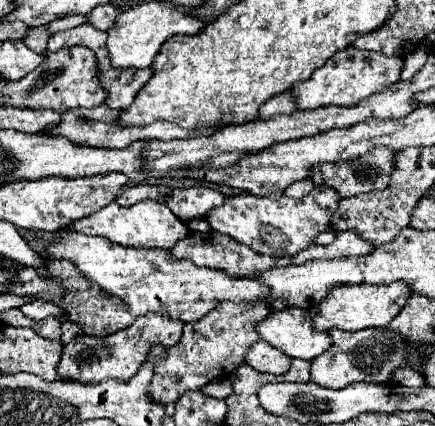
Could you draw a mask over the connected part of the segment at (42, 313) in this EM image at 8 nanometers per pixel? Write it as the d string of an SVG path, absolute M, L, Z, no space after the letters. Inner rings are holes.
M44 300L28 302L20 308L20 312L30 320L40 320L46 316L58 316L60 318L60 308L56 308L52 302L44 302Z

